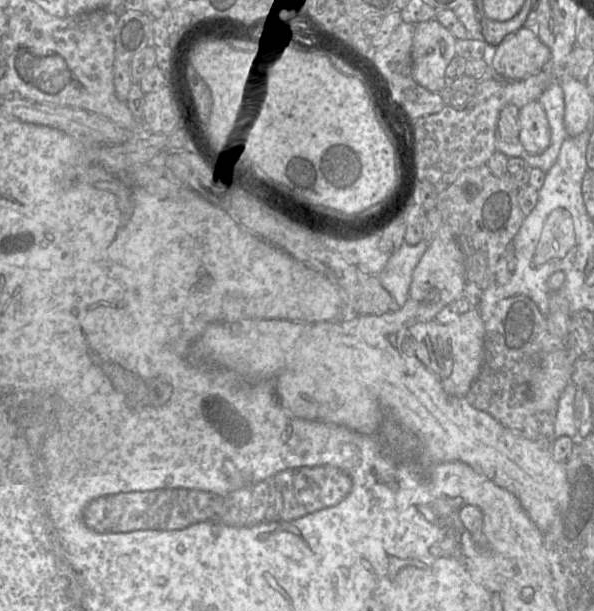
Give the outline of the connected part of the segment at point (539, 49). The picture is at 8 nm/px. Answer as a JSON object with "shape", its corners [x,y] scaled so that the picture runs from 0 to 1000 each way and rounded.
{"shape":[[[877,44],[857,56],[823,92],[832,119],[854,131],[875,131],[923,113],[924,79],[894,47]]]}

